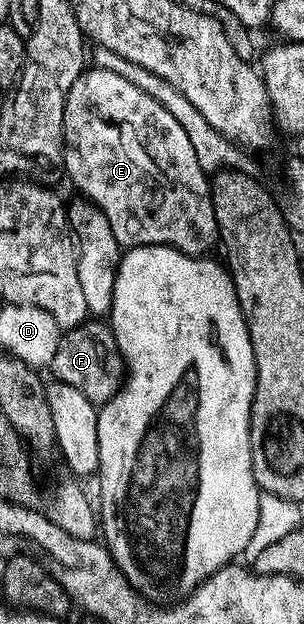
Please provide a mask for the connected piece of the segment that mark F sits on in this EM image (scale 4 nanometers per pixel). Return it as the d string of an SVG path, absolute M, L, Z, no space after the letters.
M86 320L73 330L64 331L47 370L56 381L71 384L71 388L83 392L98 408L117 395L127 377L125 357L119 352L112 329L101 320Z

